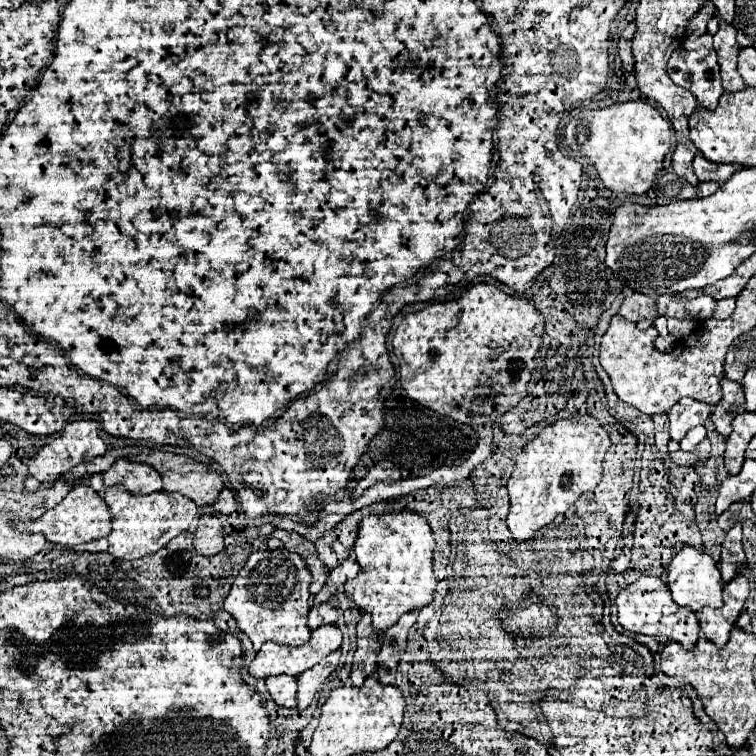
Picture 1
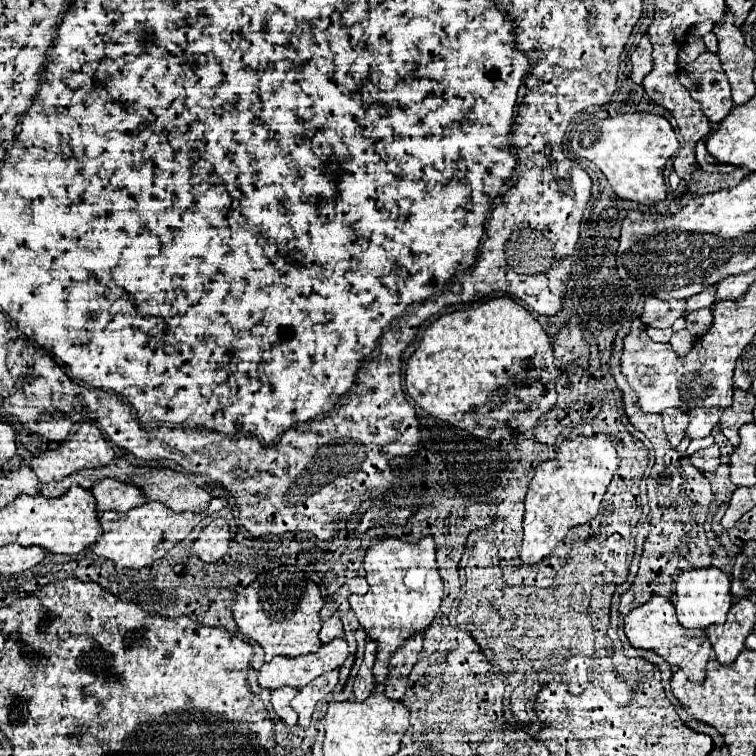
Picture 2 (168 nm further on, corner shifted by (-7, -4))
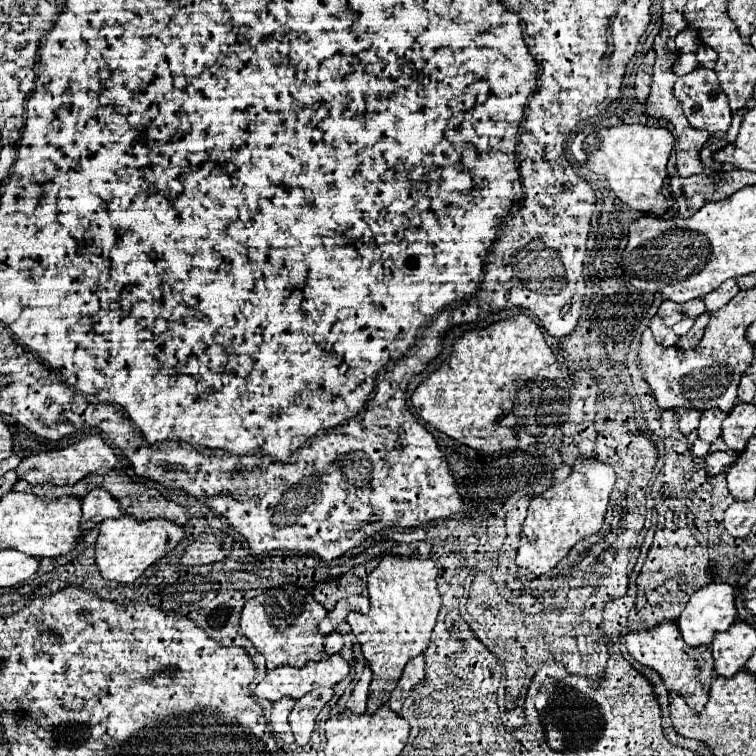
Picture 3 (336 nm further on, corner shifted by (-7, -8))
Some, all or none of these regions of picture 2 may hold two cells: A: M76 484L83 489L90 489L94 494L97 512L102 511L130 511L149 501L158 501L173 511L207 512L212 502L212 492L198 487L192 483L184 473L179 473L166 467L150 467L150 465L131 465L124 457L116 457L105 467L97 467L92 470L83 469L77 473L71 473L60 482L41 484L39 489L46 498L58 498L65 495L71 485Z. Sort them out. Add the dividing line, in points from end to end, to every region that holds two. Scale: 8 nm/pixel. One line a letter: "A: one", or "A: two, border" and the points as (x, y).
A: two, border (89, 488), (100, 479), (112, 476), (126, 483), (135, 484), (143, 492), (147, 501)

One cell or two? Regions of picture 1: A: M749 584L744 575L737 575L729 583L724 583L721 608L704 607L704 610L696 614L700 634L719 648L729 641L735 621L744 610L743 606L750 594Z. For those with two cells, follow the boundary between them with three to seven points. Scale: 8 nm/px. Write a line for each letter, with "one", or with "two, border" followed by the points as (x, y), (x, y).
A: one

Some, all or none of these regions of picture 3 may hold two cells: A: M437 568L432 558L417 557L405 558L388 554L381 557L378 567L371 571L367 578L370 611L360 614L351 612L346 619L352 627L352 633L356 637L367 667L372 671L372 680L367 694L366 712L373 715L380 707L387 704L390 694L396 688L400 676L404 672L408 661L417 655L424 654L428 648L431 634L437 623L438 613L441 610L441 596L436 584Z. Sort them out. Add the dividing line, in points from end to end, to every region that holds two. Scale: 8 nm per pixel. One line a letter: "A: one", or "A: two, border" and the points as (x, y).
A: one

